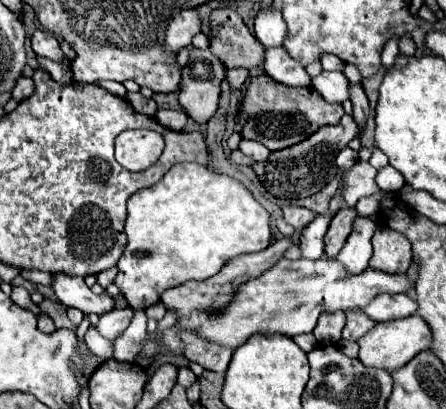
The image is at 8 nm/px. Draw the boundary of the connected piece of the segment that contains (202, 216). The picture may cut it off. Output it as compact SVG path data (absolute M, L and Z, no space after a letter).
M193 162L175 164L167 172L167 176L163 176L157 184L137 190L127 200L127 210L129 210L125 220L127 248L117 262L119 274L115 278L115 284L119 286L127 304L135 310L135 316L123 335L114 341L113 358L120 362L131 363L135 361L148 337L147 316L144 313L147 306L159 302L159 296L167 288L181 286L187 280L207 280L215 276L219 268L233 256L265 250L271 238L271 224L269 224L269 212L251 196L251 192L243 184L239 184L229 176L207 170L207 166Z

